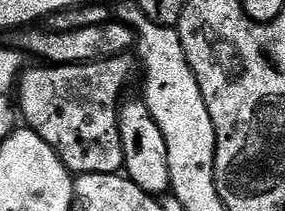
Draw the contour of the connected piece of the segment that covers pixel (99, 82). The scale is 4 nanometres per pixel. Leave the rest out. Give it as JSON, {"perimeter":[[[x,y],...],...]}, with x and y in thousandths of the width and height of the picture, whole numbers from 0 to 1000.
{"perimeter":[[[456,256],[404,275],[354,275],[344,294],[298,294],[249,313],[119,303],[77,336],[56,412],[56,502],[91,555],[88,592],[119,616],[211,739],[249,829],[411,825],[435,791],[435,701],[421,682],[414,507],[442,422],[470,370],[470,294]]]}

